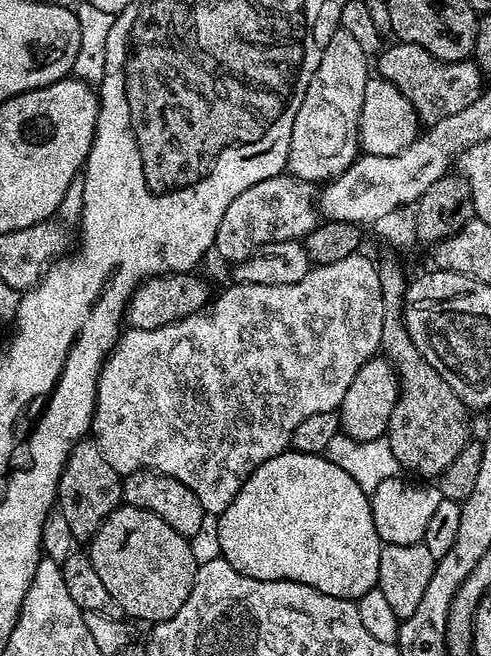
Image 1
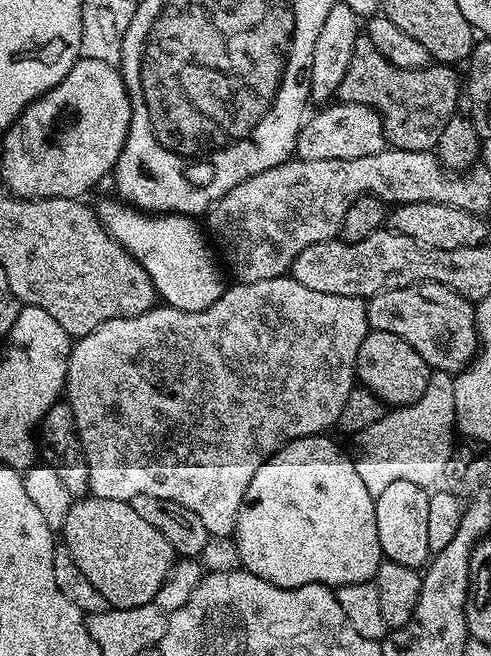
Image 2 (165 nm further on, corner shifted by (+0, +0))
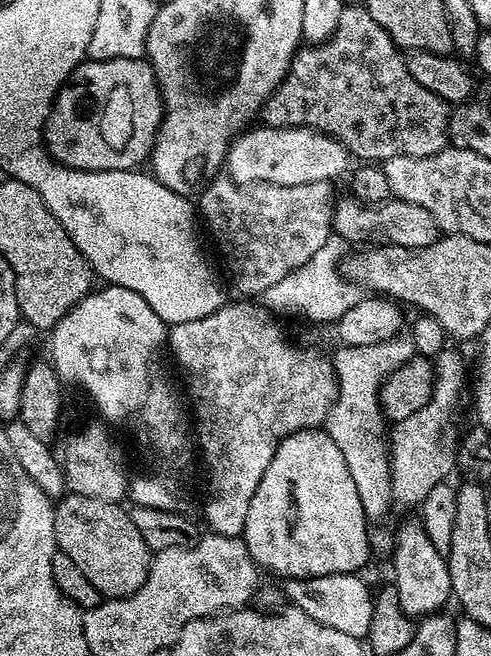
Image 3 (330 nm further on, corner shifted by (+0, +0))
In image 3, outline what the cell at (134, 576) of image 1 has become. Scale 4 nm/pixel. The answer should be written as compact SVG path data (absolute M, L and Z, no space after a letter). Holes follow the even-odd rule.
M77 492L60 496L54 504L54 538L57 549L78 565L78 570L82 570L82 574L86 574L86 578L98 586L104 598L134 594L144 585L152 569L153 549L149 548L146 538L142 538L138 526L134 526L131 511L127 507L124 509L124 506L115 500L99 500Z

